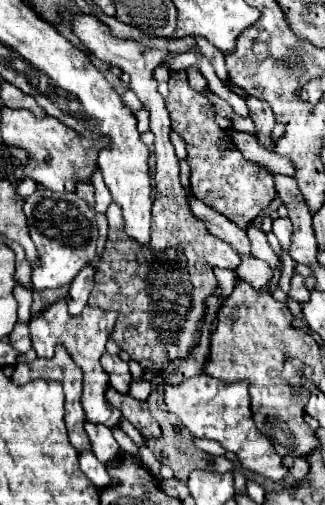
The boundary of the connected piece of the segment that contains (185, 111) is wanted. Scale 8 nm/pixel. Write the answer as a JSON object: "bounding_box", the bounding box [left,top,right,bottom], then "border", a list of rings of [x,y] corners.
{"bounding_box":[166,70,276,228],"border":[[[184,70],[170,72],[168,88],[170,96],[166,98],[166,108],[170,112],[172,128],[186,142],[186,162],[190,166],[190,188],[194,196],[244,228],[248,220],[254,220],[276,198],[274,174],[266,166],[246,160],[232,142],[228,142],[230,148],[220,148],[220,128],[214,122],[216,112],[208,98],[210,92],[194,90],[188,84]]]}

